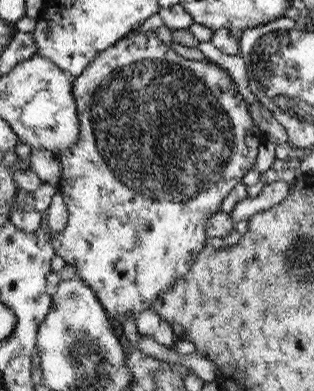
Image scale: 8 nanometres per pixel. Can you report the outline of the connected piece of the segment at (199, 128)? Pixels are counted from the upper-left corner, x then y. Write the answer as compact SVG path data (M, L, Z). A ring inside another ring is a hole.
M139 30L134 31L134 35L126 35L114 47L102 51L84 72L75 81L81 138L78 144L62 151L59 155L64 171L60 193L66 198L70 208L70 223L64 231L55 234L53 242L57 255L60 255L66 263L74 265L82 278L97 292L110 317L124 324L127 315L134 315L151 308L162 291L172 287L173 283L188 273L190 266L197 261L198 254L207 245L208 219L220 212L222 201L228 197L234 185L242 181L242 177L246 175L248 169L251 169L253 163L257 162L258 147L262 145L265 137L262 135L261 128L254 122L253 116L248 113L248 102L242 99L234 79L226 69L210 60L184 59L176 51L166 47L163 42L160 45L156 33L152 30Z

